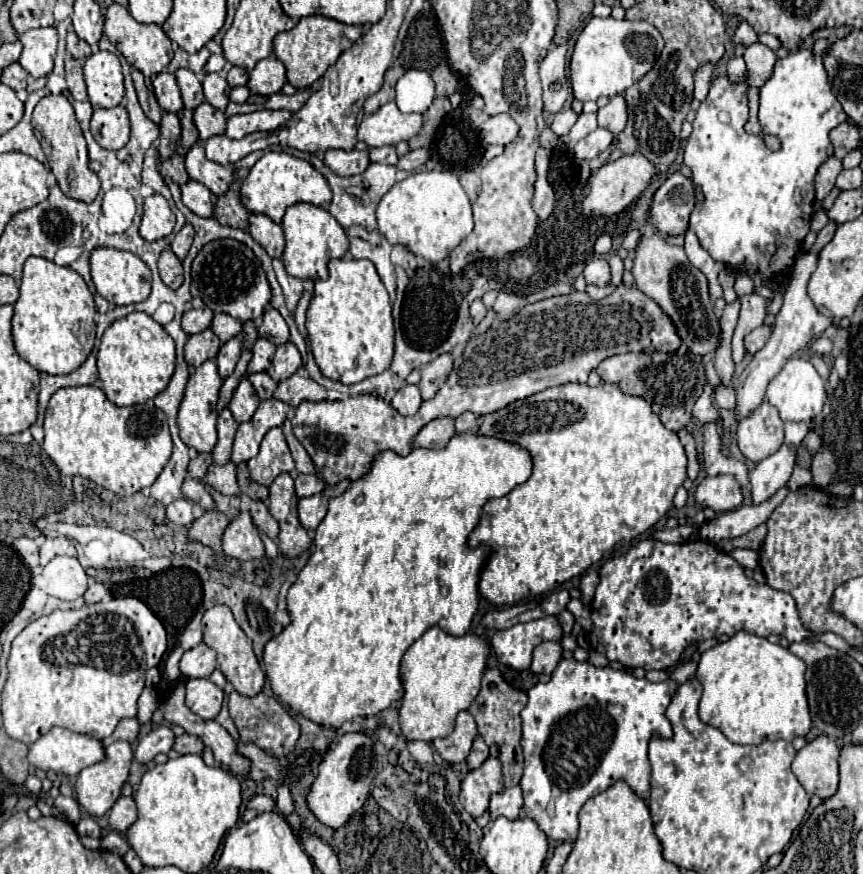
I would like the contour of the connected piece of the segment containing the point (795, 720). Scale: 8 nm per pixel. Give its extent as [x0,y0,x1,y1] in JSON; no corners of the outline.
[695,632,811,744]

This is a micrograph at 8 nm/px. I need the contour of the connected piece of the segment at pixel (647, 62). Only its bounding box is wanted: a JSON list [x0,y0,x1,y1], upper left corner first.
[569,18,663,100]

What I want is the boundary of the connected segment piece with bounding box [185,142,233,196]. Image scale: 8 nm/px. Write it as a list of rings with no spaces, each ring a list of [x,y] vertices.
[[[195,142],[191,146],[191,150],[187,152],[187,156],[185,156],[185,170],[187,170],[189,178],[205,184],[217,196],[225,194],[229,184],[231,184],[231,180],[233,180],[231,168],[225,168],[225,166],[205,158],[201,142]]]

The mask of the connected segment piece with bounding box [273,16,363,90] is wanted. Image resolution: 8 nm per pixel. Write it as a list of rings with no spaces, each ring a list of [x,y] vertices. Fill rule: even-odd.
[[[305,16],[291,30],[285,30],[273,38],[273,52],[285,64],[287,82],[297,90],[305,90],[313,86],[313,82],[317,82],[325,74],[325,70],[335,64],[339,54],[361,36],[361,26],[347,26],[327,16]]]

